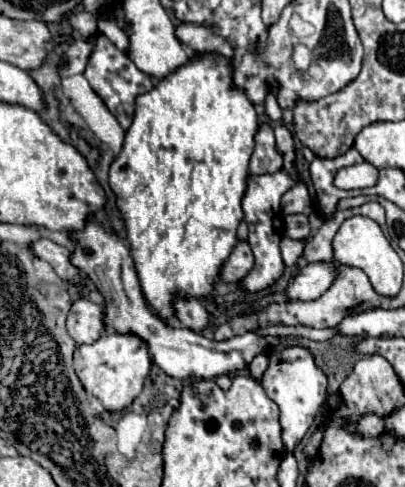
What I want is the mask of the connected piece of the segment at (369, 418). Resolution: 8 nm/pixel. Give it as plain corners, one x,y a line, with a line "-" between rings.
363,413
355,421
355,433
359,437
377,437
377,435
385,433
385,421
373,413

